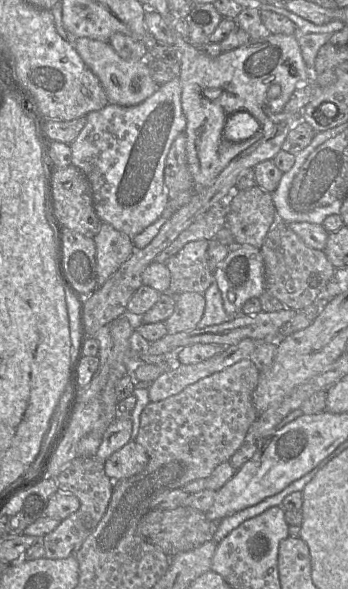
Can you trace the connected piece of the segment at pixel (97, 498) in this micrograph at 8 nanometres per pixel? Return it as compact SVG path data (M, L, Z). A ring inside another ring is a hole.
M78 456L72 460L54 479L59 491L75 495L80 502L77 512L66 519L52 532L43 537L46 558L65 559L75 557L86 538L95 530L107 511L111 500L114 481L107 476L103 462L95 457Z

